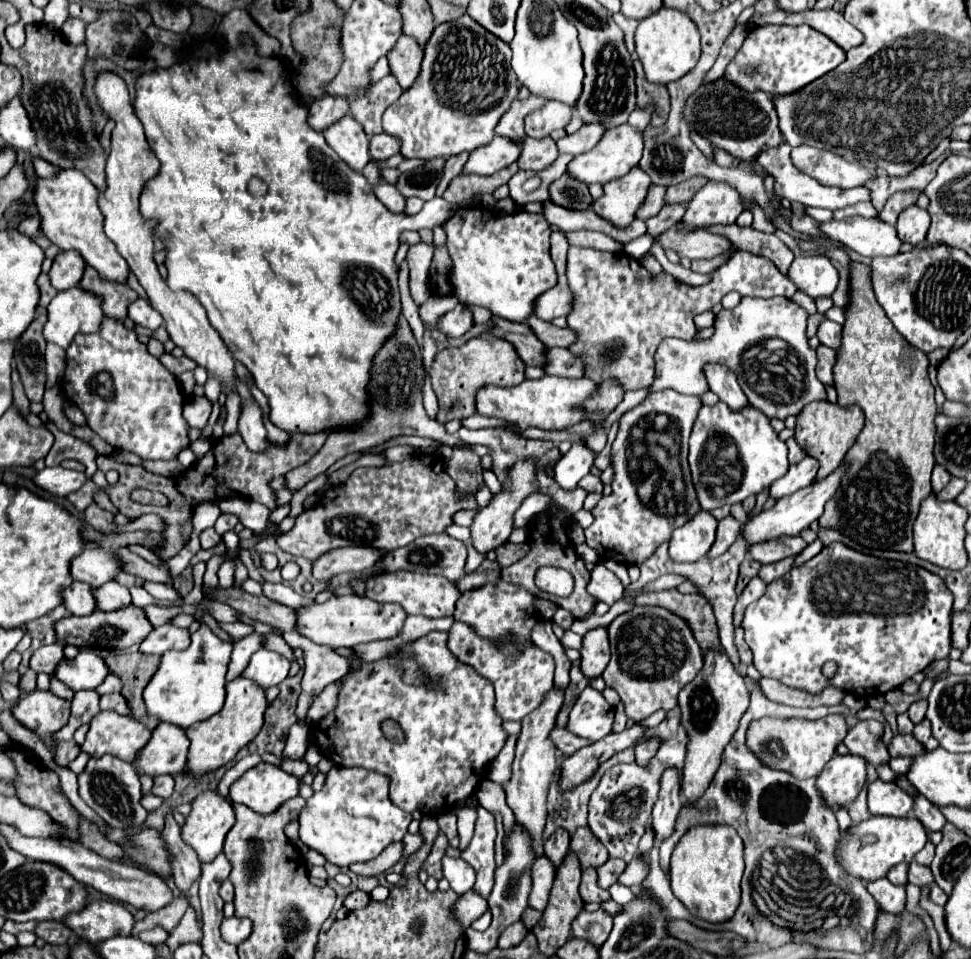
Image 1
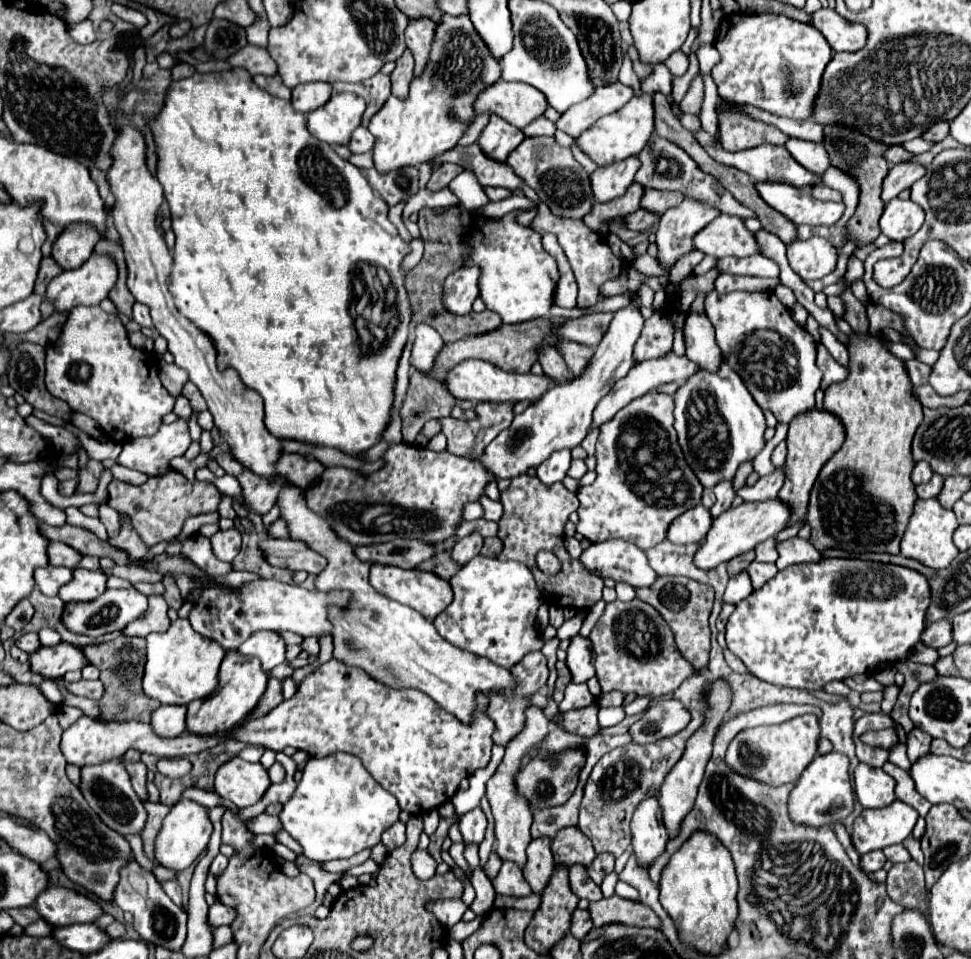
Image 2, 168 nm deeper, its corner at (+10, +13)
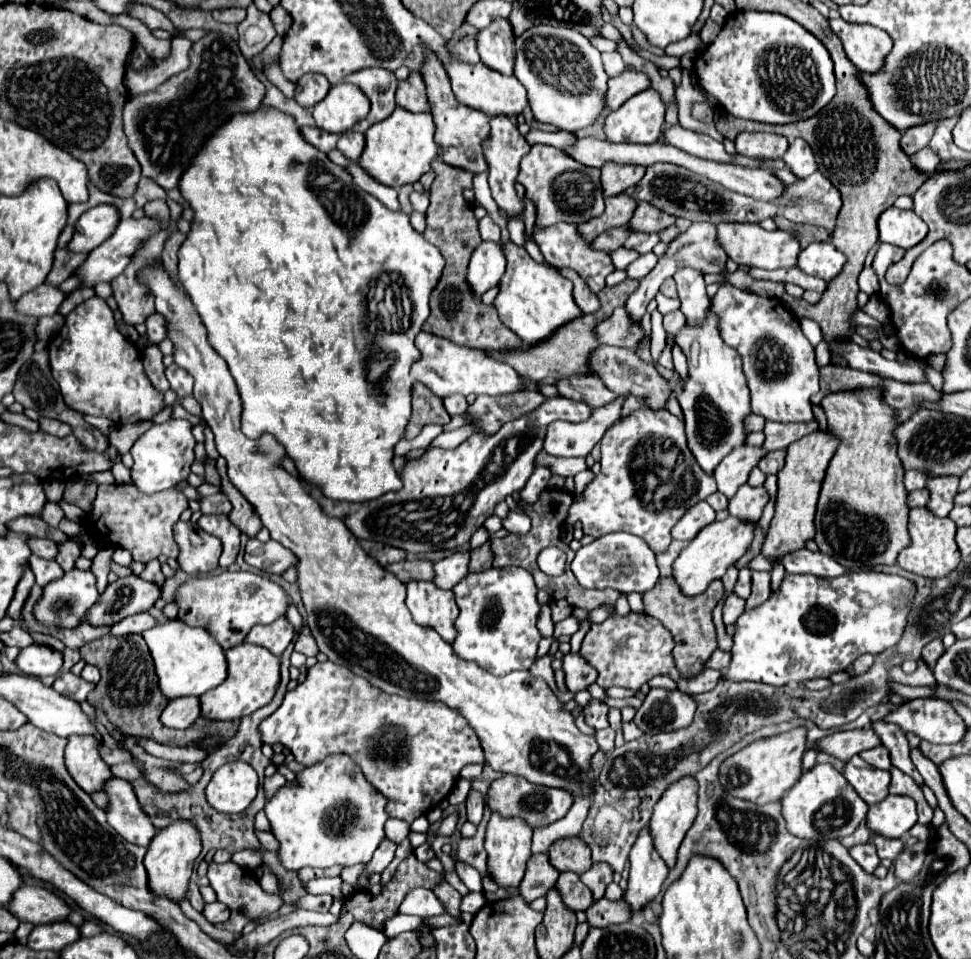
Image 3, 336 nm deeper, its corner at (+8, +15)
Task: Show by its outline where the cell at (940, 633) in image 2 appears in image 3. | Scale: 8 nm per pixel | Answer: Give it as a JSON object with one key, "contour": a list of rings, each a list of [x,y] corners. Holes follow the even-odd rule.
{"contour":[[[938,637],[938,639],[930,641],[928,645],[924,645],[924,649],[922,649],[922,659],[932,667],[942,653],[944,653],[944,645],[942,645],[942,637]]]}

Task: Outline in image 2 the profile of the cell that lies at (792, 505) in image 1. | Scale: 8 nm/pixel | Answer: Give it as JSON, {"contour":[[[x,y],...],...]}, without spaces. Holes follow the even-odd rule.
{"contour":[[[770,499],[762,503],[742,503],[736,509],[728,509],[726,513],[714,519],[700,549],[694,553],[694,565],[698,569],[710,571],[718,567],[720,563],[726,563],[746,551],[752,551],[758,543],[766,541],[768,537],[778,535],[784,529],[788,519],[790,519],[790,509],[780,499]]]}

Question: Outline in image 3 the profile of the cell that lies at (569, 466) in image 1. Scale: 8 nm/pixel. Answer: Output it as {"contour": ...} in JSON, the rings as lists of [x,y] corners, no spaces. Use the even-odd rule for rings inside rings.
{"contour":[[[544,465],[536,467],[536,469],[534,469],[534,473],[532,473],[532,477],[528,479],[528,483],[524,485],[524,489],[522,489],[520,497],[522,497],[524,501],[536,501],[538,493],[540,493],[540,491],[544,491],[544,489],[548,487],[550,477],[552,477],[552,471],[550,471],[548,467],[544,467]]]}

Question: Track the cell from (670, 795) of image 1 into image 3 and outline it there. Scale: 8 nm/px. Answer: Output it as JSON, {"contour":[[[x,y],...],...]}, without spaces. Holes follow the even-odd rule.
{"contour":[[[644,827],[630,851],[630,877],[624,893],[624,899],[632,905],[634,913],[660,893],[666,875],[668,865],[664,865],[664,859],[656,853],[650,827]]]}

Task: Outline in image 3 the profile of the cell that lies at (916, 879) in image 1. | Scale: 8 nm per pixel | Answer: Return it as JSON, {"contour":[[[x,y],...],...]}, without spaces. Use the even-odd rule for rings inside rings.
{"contour":[[[872,837],[874,845],[878,847],[878,857],[880,859],[890,859],[894,861],[902,849],[904,849],[904,843],[900,839],[886,839],[886,837]]]}

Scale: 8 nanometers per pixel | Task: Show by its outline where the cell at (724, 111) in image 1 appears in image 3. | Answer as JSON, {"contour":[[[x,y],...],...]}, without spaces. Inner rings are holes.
{"contour":[[[738,133],[734,139],[736,153],[746,157],[782,157],[788,139],[776,133]]]}

